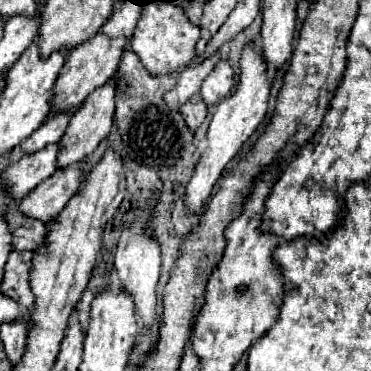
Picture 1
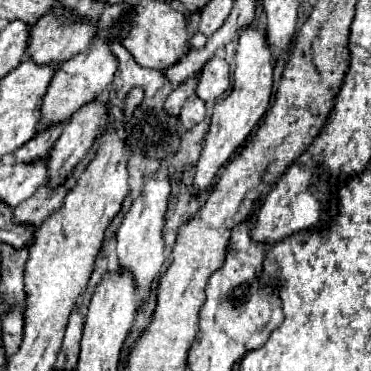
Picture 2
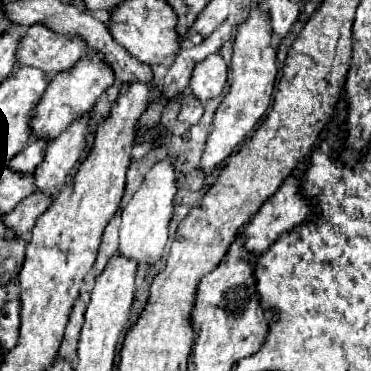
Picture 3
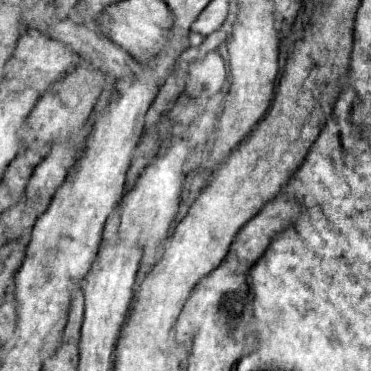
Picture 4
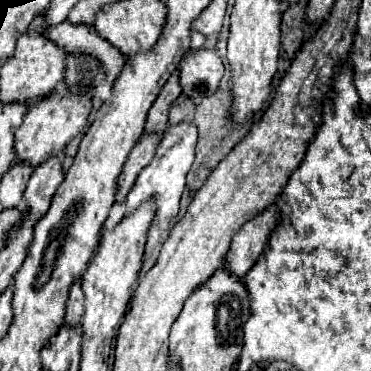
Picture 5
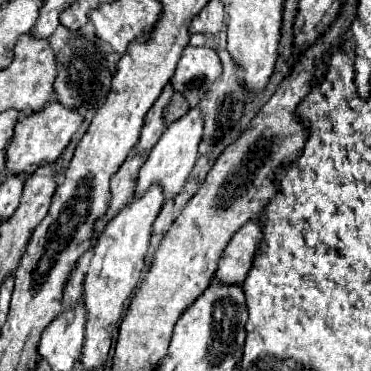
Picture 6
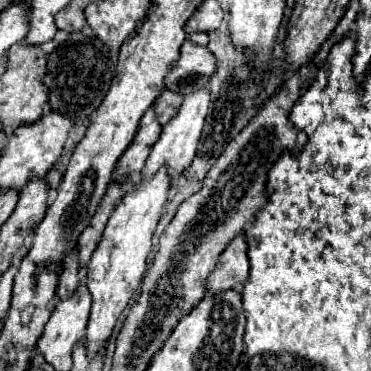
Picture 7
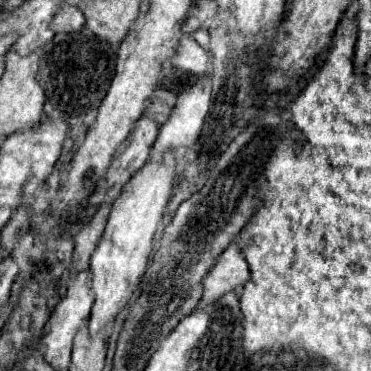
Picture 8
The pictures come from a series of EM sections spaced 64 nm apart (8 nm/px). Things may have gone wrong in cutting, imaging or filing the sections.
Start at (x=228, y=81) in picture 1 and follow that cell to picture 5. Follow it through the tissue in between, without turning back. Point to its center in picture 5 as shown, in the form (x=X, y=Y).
(x=200, y=73)

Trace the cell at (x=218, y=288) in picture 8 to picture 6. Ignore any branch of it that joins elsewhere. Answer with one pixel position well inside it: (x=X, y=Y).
(x=238, y=257)

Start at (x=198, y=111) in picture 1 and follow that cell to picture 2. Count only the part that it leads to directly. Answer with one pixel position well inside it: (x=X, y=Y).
(x=194, y=111)

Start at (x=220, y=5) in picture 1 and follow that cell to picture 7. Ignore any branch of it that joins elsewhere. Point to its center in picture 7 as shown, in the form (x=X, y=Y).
(x=209, y=17)

